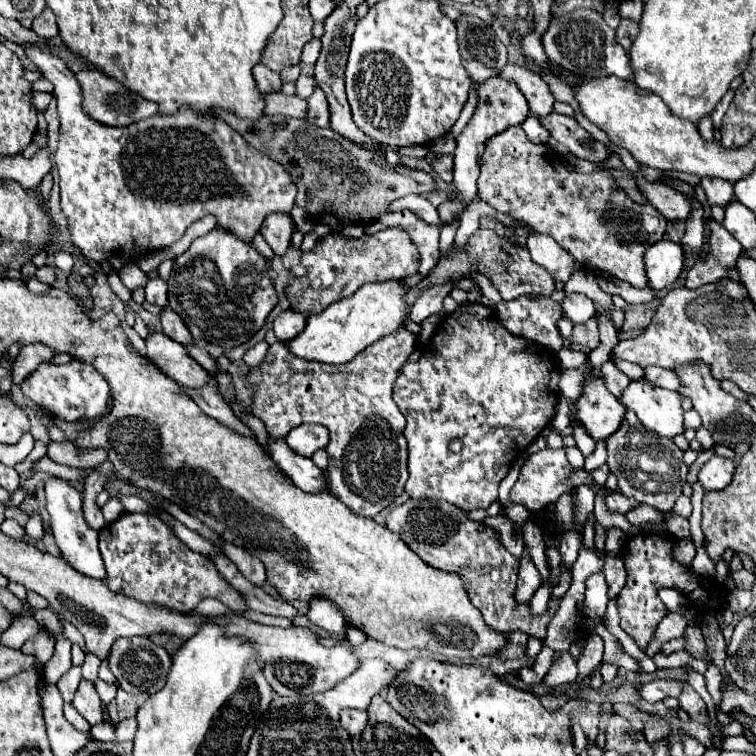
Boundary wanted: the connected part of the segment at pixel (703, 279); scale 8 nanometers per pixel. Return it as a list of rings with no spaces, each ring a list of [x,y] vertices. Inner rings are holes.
[[[708,218],[708,228],[710,228],[710,236],[708,236],[706,258],[698,260],[696,268],[688,272],[686,288],[690,290],[710,282],[724,280],[728,270],[736,266],[736,260],[742,252],[742,246],[738,244],[738,240],[734,240],[726,232],[726,228],[722,228],[720,222],[716,222],[714,218]]]

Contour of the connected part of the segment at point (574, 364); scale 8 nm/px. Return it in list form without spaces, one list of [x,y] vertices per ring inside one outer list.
[[[568,348],[560,350],[557,354],[557,358],[562,368],[579,368],[590,362],[587,354]]]

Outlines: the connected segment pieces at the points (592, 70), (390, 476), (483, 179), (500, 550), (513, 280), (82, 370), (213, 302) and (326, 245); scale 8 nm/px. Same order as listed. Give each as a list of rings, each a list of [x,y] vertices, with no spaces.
[[[582,8],[578,12],[568,12],[566,16],[560,18],[552,18],[546,36],[542,36],[542,44],[550,62],[570,70],[576,76],[598,78],[598,76],[614,74],[622,80],[632,80],[628,52],[616,42],[614,30],[594,10]]]
[[[404,328],[392,332],[390,336],[382,336],[378,344],[370,344],[370,348],[362,350],[358,360],[350,360],[350,364],[342,364],[342,368],[334,368],[330,364],[310,364],[308,360],[298,360],[298,356],[290,356],[282,342],[276,342],[268,348],[264,362],[258,368],[250,368],[248,380],[254,384],[254,402],[252,412],[266,424],[268,432],[274,438],[284,438],[284,432],[290,432],[300,424],[322,424],[330,430],[330,466],[326,488],[332,496],[336,496],[342,504],[346,504],[354,514],[364,518],[374,518],[380,510],[384,510],[398,494],[404,492],[404,484],[408,480],[406,468],[406,438],[404,426],[406,420],[398,406],[392,402],[392,384],[398,374],[398,366],[402,366],[410,352],[416,348],[416,336]]]
[[[520,126],[508,128],[486,140],[482,154],[482,172],[478,178],[478,198],[488,202],[494,210],[508,214],[516,220],[526,222],[534,232],[552,236],[580,266],[594,272],[596,276],[616,278],[630,282],[634,288],[646,288],[646,274],[642,256],[644,252],[664,238],[668,222],[650,204],[638,204],[618,188],[616,180],[606,170],[592,172],[592,182],[584,184],[574,170],[566,166],[566,158],[560,158],[550,146],[534,144],[526,138]]]
[[[410,498],[402,506],[394,508],[386,518],[386,528],[398,534],[406,546],[416,552],[428,566],[442,572],[456,572],[462,576],[464,588],[470,594],[472,604],[482,612],[484,622],[502,634],[524,632],[530,638],[544,642],[546,630],[560,608],[562,598],[552,596],[544,614],[536,616],[530,610],[530,604],[518,604],[514,598],[516,592],[516,574],[518,558],[514,558],[498,538],[498,532],[482,522],[476,522],[468,516],[466,510],[456,508],[444,500],[414,500]]]
[[[478,230],[478,234],[474,234],[468,240],[468,244],[464,248],[460,248],[460,252],[458,252],[456,244],[448,252],[444,252],[442,258],[438,260],[438,264],[428,272],[426,280],[422,280],[418,286],[414,286],[406,292],[404,304],[408,308],[412,308],[414,302],[418,300],[420,292],[424,292],[426,288],[442,286],[448,282],[456,284],[462,278],[472,278],[476,274],[486,276],[492,282],[492,286],[502,294],[504,300],[514,300],[522,294],[546,294],[546,296],[550,296],[554,292],[554,278],[550,276],[548,270],[544,270],[542,266],[532,262],[530,252],[526,248],[510,244],[506,238],[500,238],[492,230]]]
[[[72,360],[62,366],[42,362],[36,368],[36,372],[26,376],[26,380],[20,384],[20,390],[24,398],[34,402],[38,408],[46,410],[48,416],[58,418],[62,422],[76,422],[78,418],[100,420],[108,410],[110,398],[110,386],[106,378],[94,366],[80,360]]]
[[[218,226],[206,236],[196,238],[184,254],[174,258],[174,266],[168,278],[168,306],[178,312],[198,344],[218,344],[224,350],[230,350],[250,340],[262,328],[272,308],[278,304],[278,296],[268,276],[268,270],[270,266],[264,254],[240,240],[234,232]]]
[[[374,220],[370,224],[364,224],[364,234],[372,234],[372,236],[342,238],[338,234],[328,234],[324,236],[322,242],[316,244],[314,254],[312,252],[302,254],[302,264],[308,274],[304,278],[290,278],[288,282],[286,294],[288,300],[292,302],[292,308],[306,316],[318,314],[334,300],[342,300],[358,292],[362,284],[380,282],[380,280],[402,280],[414,276],[420,264],[420,256],[408,232],[398,226],[384,228],[380,232],[376,230],[378,224]]]

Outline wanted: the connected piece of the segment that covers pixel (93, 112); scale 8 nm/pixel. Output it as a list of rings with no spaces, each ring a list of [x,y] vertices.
[[[82,70],[76,76],[82,84],[82,94],[84,94],[82,104],[86,104],[86,112],[90,112],[90,116],[94,116],[94,120],[98,120],[102,124],[126,126],[130,122],[144,120],[146,116],[154,116],[158,112],[158,104],[152,104],[150,100],[142,98],[138,92],[128,90],[118,80],[102,74],[100,70]]]

